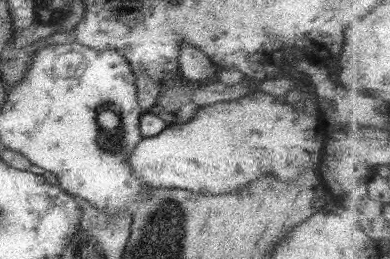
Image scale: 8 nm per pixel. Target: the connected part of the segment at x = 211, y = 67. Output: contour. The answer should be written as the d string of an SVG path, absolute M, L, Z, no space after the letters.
M180 43L177 56L180 76L192 86L216 80L217 68L210 59L188 43Z

